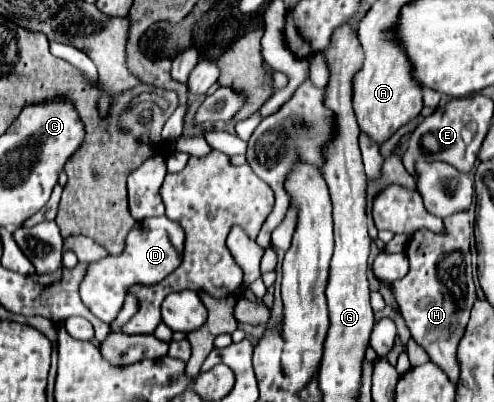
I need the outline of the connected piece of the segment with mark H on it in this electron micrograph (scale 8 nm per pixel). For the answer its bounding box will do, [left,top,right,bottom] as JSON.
[391,213,477,385]

